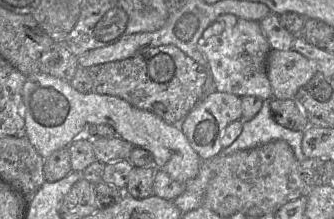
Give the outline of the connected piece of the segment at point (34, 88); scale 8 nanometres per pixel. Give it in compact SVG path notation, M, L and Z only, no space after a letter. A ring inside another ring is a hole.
M39 72L26 77L22 102L25 136L44 159L58 149L69 147L76 138L86 134L91 125L108 124L134 147L149 151L156 168L173 180L187 183L199 173L202 160L179 125L168 124L156 114L136 108L120 97L97 92L81 93L70 82Z

